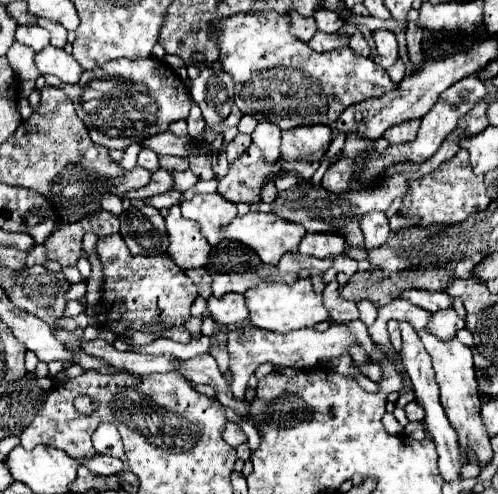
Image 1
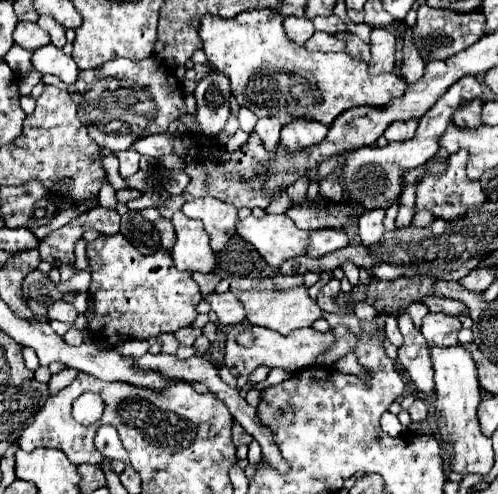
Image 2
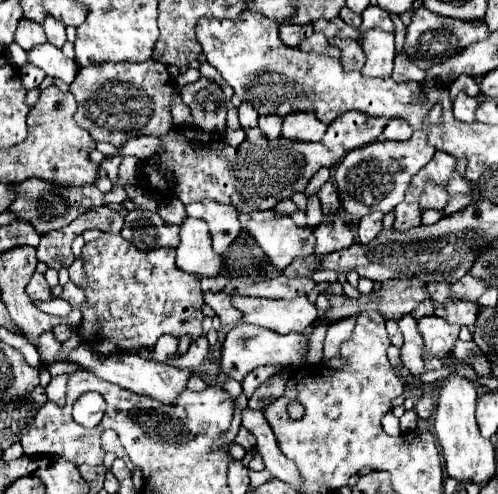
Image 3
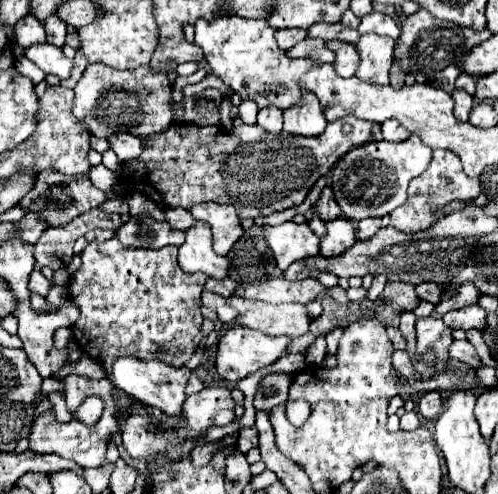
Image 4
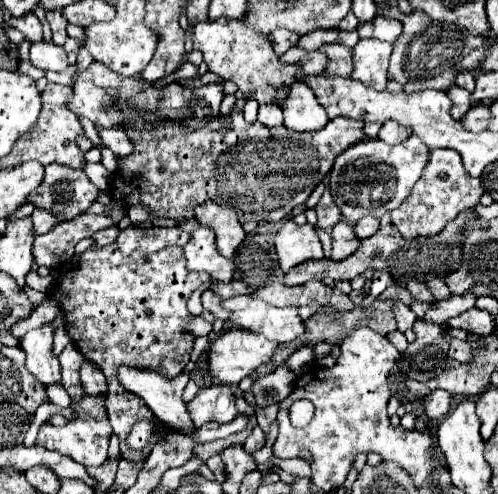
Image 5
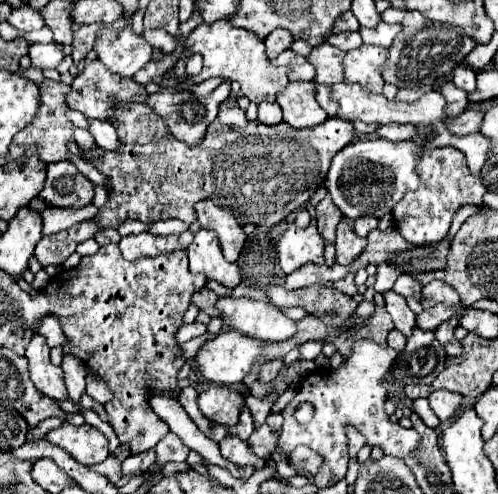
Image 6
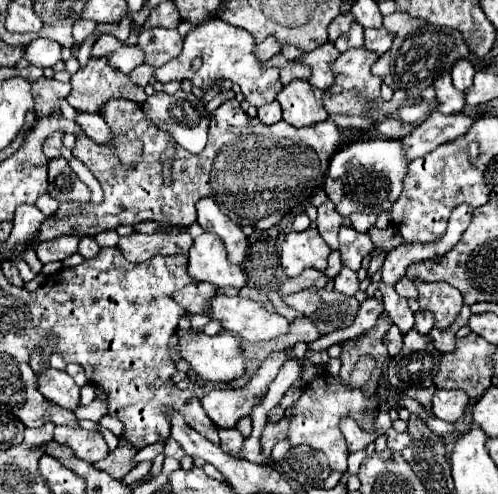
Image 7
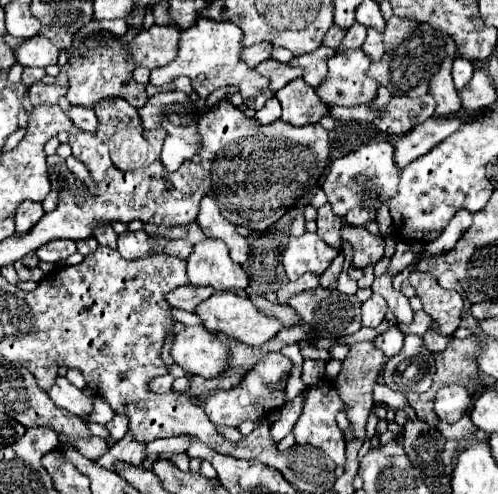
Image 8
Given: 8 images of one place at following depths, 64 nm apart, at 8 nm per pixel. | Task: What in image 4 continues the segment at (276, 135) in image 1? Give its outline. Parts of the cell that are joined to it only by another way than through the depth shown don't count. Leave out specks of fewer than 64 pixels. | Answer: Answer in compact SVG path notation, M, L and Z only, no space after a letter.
M264 108L258 112L258 126L262 126L270 134L282 132L282 110L278 108Z

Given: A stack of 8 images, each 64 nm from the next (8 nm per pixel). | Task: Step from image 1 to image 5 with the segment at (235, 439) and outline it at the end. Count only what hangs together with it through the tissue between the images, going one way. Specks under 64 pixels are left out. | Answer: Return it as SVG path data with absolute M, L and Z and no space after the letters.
M256 426L256 428L248 434L248 438L244 440L244 444L242 444L242 446L244 446L244 450L246 450L246 452L260 450L260 448L264 446L264 438L266 438L266 436L264 436L264 432Z

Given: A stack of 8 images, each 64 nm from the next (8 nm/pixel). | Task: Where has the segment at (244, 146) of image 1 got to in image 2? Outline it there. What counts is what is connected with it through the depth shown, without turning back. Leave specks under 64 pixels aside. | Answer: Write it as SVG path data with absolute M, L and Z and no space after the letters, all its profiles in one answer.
M238 130L234 136L228 136L226 138L226 150L228 152L236 152L236 150L240 150L244 144L248 142L248 134L246 132L242 132L242 130Z

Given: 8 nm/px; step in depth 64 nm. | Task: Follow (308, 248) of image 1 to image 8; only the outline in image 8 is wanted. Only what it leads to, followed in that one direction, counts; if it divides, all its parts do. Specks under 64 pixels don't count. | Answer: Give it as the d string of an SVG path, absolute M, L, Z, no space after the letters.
M344 224L340 230L340 236L352 246L352 266L354 268L376 264L384 254L382 236L374 236L366 228L354 228L350 224Z

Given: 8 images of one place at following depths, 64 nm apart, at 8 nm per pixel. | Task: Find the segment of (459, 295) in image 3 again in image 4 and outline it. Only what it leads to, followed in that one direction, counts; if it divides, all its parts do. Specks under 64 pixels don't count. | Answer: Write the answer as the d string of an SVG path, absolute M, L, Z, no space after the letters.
M460 284L460 288L446 288L444 290L444 300L440 300L440 304L434 310L436 318L442 318L444 312L454 310L454 308L462 308L468 304L476 304L478 302L478 292L476 286L472 284Z

